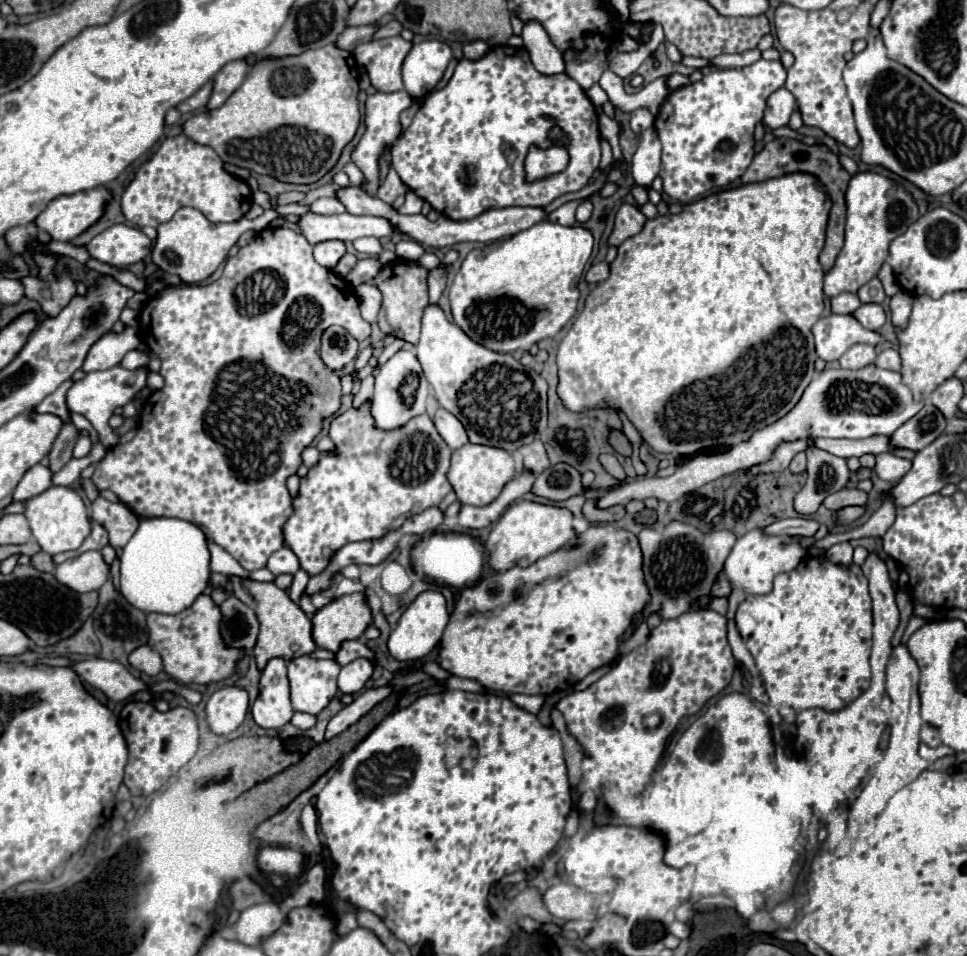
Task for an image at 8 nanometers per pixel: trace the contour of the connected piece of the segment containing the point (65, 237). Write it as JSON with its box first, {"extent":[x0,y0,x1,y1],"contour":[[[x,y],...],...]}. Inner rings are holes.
{"extent":[34,188,110,242],"contour":[[[106,188],[58,196],[34,222],[40,230],[48,232],[52,240],[70,242],[102,218],[108,202],[110,192]]]}

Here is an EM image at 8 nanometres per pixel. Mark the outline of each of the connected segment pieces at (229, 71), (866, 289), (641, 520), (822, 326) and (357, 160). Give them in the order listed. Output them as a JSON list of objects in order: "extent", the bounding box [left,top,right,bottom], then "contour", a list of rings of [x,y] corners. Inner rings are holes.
[{"extent":[206,60,248,110],"contour":[[[236,60],[236,62],[226,64],[226,68],[222,68],[222,72],[218,72],[218,76],[214,78],[214,92],[212,92],[206,108],[208,110],[220,108],[226,102],[226,98],[242,84],[246,72],[248,72],[246,60]]]},{"extent":[858,278,886,304],"contour":[[[872,278],[870,282],[866,282],[866,284],[858,290],[858,298],[860,298],[862,302],[876,302],[876,304],[880,304],[880,302],[886,298],[884,288],[882,288],[882,282],[880,282],[878,278]]]},{"extent":[634,508,656,526],"contour":[[[644,508],[642,512],[634,514],[634,522],[638,522],[638,524],[644,524],[644,526],[654,526],[654,524],[656,524],[656,512],[654,512],[654,510],[648,510],[648,508]]]},{"extent":[812,314,884,362],"contour":[[[830,314],[820,318],[814,324],[812,334],[816,342],[816,354],[826,362],[838,360],[850,346],[858,342],[872,346],[884,342],[884,336],[862,328],[862,324],[854,316],[842,316],[842,314]]]},{"extent":[352,90,412,196],"contour":[[[398,90],[398,92],[392,92],[392,94],[382,94],[382,92],[376,92],[372,96],[368,96],[366,100],[366,116],[364,116],[364,134],[360,138],[360,142],[356,144],[356,148],[352,150],[352,162],[362,170],[364,174],[364,184],[362,188],[366,190],[366,194],[370,196],[376,196],[378,192],[378,186],[380,186],[380,170],[378,170],[378,158],[382,156],[384,150],[392,148],[400,134],[402,134],[402,124],[400,124],[400,112],[406,110],[408,106],[412,104],[412,98],[408,96],[406,90]]]}]

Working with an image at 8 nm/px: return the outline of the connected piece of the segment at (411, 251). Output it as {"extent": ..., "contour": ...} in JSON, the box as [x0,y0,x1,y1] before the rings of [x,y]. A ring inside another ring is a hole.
{"extent":[396,240,426,260],"contour":[[[402,240],[402,242],[396,244],[396,254],[398,254],[400,258],[404,258],[404,260],[416,260],[416,258],[420,258],[424,252],[426,252],[426,250],[424,250],[418,242],[414,242],[414,240]]]}

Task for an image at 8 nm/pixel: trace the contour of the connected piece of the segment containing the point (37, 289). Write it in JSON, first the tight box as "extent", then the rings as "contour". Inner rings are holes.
{"extent":[22,274,76,318],"contour":[[[60,274],[53,281],[43,281],[35,275],[22,278],[24,294],[36,300],[48,318],[58,316],[58,312],[76,296],[76,284],[68,274]]]}

